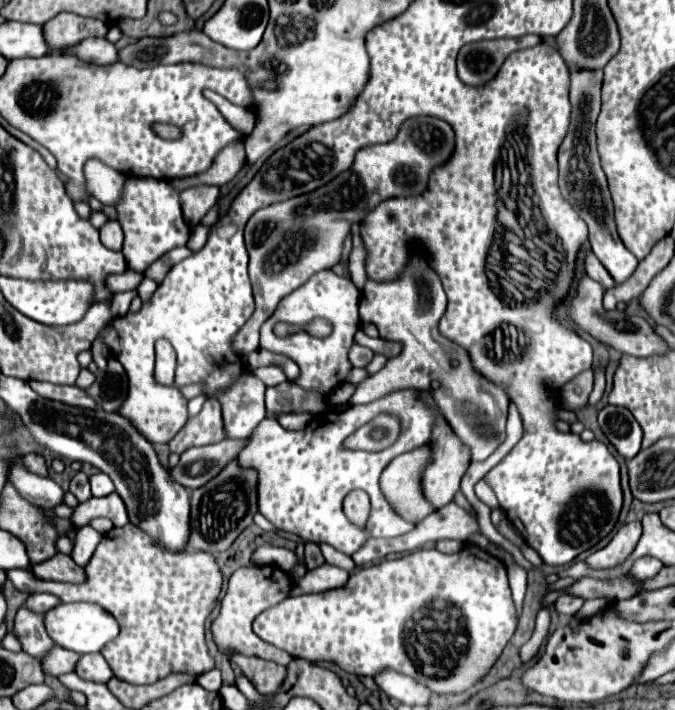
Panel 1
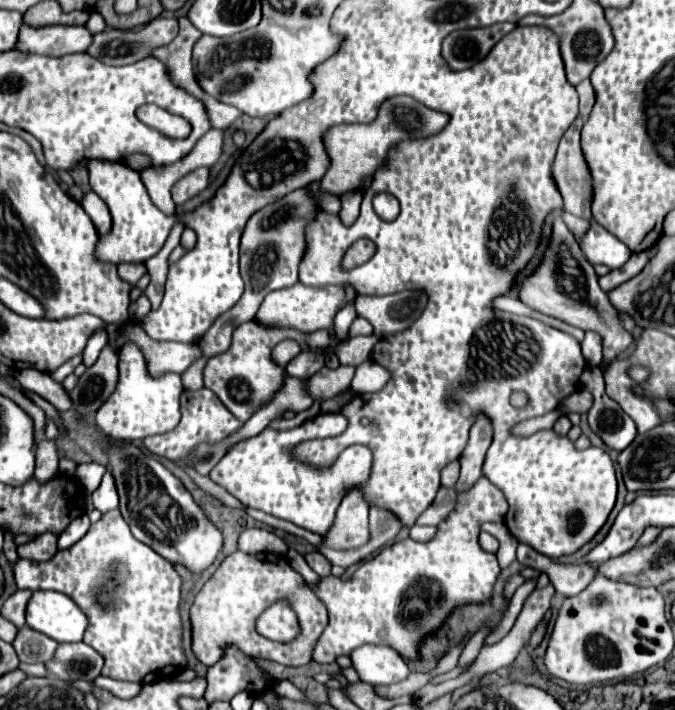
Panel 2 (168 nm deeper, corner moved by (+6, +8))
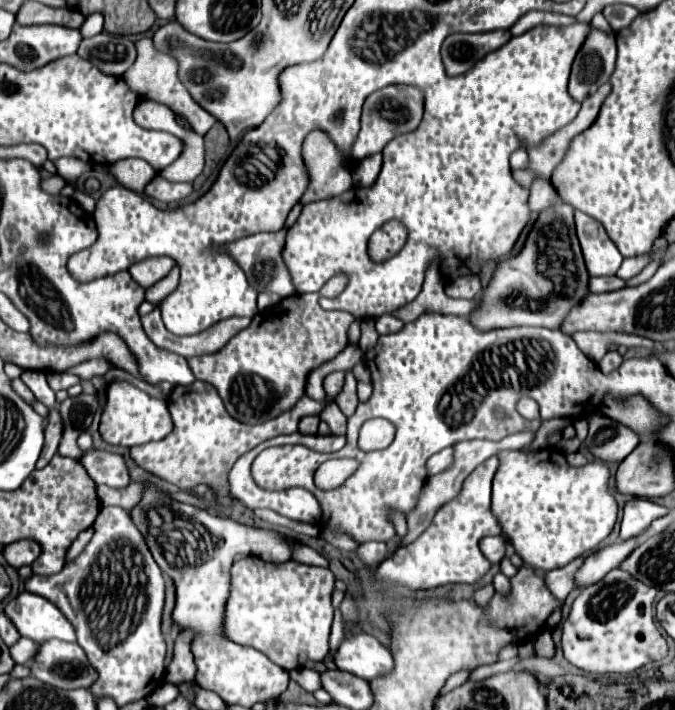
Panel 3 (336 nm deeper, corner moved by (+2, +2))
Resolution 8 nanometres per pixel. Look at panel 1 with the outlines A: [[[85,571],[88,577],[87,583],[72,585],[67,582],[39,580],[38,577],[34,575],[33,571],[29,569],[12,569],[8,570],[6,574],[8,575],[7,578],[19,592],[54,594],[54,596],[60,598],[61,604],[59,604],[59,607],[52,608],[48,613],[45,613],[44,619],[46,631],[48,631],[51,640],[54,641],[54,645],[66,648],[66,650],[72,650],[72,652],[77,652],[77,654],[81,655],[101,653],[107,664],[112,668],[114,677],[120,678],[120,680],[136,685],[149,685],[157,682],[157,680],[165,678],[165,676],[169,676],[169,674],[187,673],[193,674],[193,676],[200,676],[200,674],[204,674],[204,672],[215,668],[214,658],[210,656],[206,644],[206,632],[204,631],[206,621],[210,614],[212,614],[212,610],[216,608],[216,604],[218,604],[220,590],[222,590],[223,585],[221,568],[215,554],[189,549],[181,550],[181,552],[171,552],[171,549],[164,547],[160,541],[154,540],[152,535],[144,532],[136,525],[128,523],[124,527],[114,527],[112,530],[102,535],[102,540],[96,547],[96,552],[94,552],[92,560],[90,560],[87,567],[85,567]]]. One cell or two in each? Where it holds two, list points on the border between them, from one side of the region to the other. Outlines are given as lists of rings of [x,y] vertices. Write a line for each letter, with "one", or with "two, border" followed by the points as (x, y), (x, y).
A: two, border (61, 603), (88, 601), (100, 605), (114, 618), (119, 625), (119, 633), (101, 652)

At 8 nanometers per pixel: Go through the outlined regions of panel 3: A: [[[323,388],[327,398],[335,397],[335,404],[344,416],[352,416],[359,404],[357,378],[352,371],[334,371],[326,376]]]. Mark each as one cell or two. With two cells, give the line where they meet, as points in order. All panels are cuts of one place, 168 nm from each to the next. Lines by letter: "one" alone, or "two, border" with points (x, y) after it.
A: two, border (345, 371), (343, 383), (335, 397)

